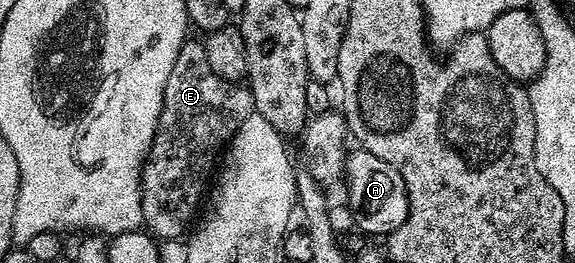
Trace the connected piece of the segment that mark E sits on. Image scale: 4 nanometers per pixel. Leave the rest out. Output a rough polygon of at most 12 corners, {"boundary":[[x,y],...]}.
{"boundary":[[186,40],[140,170],[148,234],[180,240],[253,113]]}

